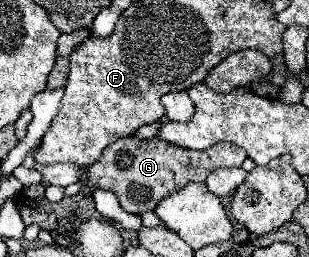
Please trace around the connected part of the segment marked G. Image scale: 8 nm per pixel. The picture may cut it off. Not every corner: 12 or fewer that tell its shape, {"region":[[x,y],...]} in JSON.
{"region":[[126,137],[86,169],[126,213],[214,169],[240,167],[246,151],[216,143],[194,151]]}

